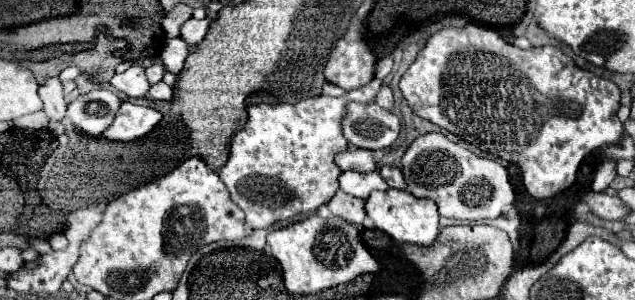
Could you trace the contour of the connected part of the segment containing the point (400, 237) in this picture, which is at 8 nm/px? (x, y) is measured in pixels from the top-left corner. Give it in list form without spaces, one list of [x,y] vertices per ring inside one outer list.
[[[386,190],[386,192],[372,192],[366,200],[366,214],[374,222],[374,226],[388,236],[392,236],[398,243],[418,244],[430,246],[440,232],[438,226],[438,210],[432,200],[410,196],[408,190]]]

